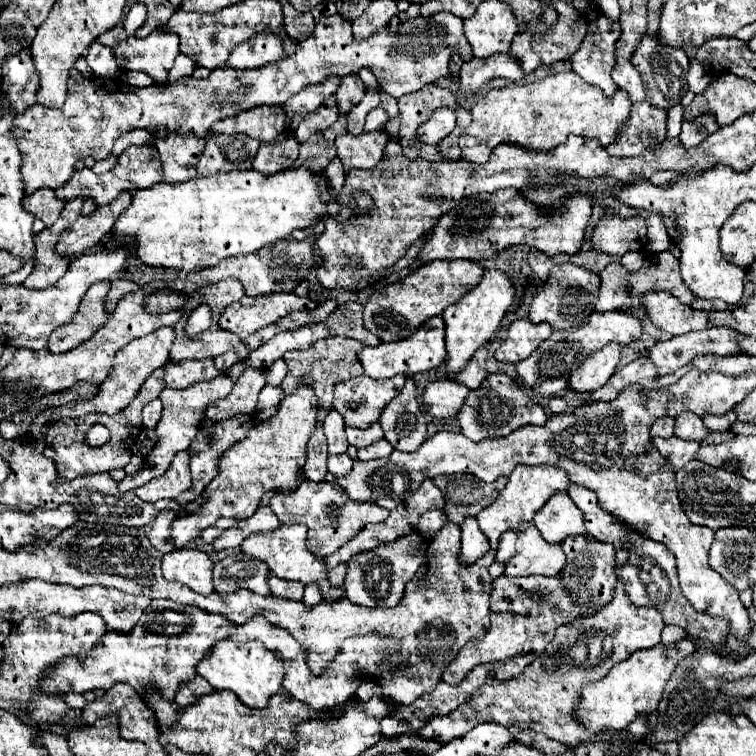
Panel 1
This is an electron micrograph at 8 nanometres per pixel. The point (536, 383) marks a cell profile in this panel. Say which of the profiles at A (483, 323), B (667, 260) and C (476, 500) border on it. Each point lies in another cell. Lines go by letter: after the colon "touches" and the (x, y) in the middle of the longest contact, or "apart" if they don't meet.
A: apart
B: touches (614, 309)
C: apart

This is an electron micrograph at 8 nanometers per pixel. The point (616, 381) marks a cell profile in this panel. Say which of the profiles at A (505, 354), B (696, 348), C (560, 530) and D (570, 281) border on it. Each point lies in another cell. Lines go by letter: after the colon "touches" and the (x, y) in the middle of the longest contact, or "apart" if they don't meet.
A: apart
B: touches (655, 366)
C: apart
D: apart

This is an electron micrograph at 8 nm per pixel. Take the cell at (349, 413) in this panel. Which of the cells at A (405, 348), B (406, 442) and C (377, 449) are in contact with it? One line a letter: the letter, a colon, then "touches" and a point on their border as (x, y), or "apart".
A: touches (383, 378)
B: touches (392, 399)
C: apart

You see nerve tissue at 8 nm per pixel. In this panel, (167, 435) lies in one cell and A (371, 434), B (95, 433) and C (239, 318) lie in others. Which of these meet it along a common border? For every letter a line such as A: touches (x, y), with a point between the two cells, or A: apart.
A: apart
B: apart
C: apart

